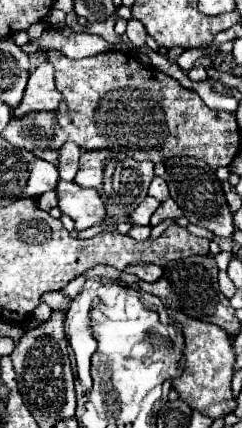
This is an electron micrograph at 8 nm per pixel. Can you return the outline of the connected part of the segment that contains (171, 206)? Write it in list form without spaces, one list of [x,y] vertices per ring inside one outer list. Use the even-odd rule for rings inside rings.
[[[166,199],[166,201],[154,211],[154,215],[152,215],[152,219],[150,219],[150,225],[158,225],[158,223],[162,223],[164,219],[178,219],[178,217],[182,217],[182,211],[178,209],[176,201],[174,201],[174,199]]]

